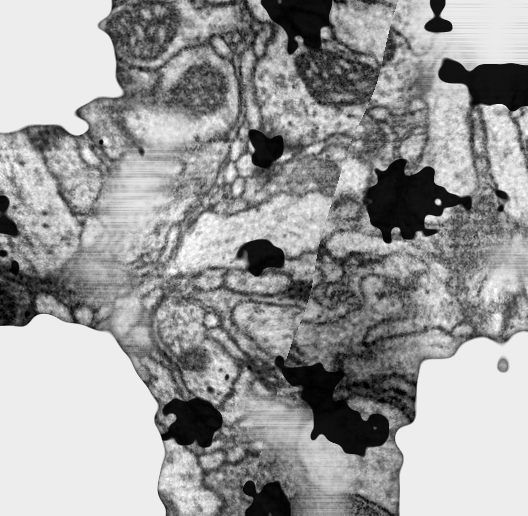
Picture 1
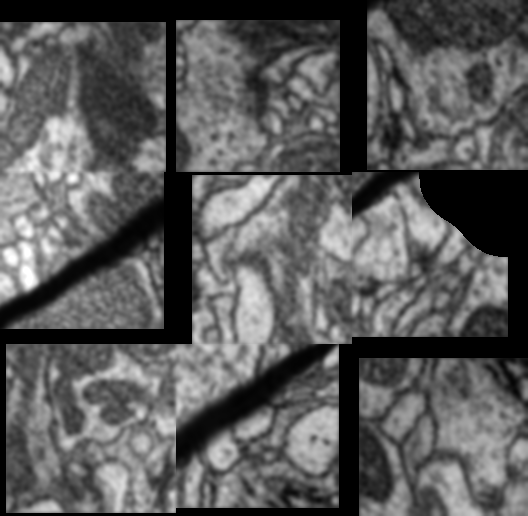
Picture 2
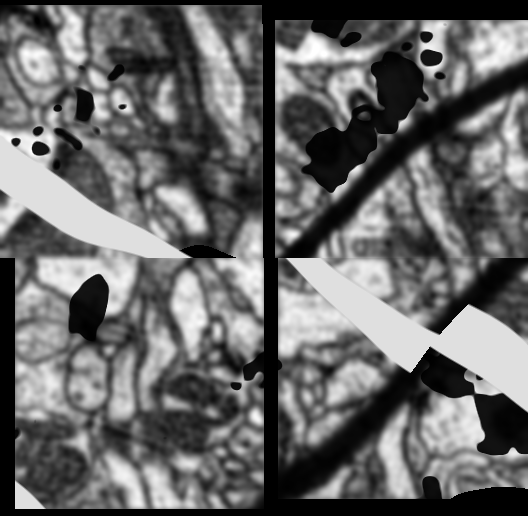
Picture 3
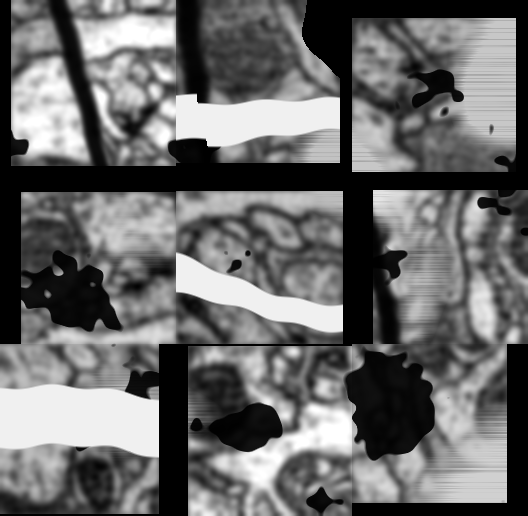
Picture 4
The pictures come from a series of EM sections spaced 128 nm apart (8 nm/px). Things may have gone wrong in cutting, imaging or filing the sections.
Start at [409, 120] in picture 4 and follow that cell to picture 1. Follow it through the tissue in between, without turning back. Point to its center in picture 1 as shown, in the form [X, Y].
[218, 459]

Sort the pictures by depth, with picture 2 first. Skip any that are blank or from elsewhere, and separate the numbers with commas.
2, 3, 1, 4

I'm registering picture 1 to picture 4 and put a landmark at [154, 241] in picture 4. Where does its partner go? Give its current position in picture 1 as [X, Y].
[285, 125]

